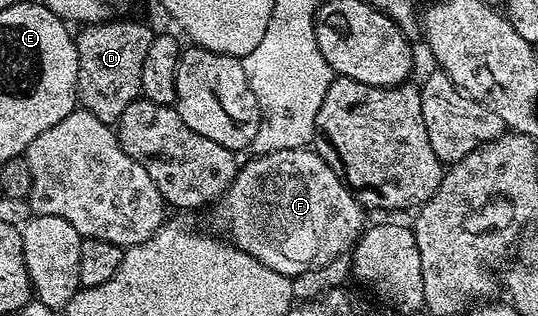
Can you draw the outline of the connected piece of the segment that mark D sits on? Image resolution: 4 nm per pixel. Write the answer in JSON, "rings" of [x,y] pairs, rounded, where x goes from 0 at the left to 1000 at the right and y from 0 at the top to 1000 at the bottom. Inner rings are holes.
{"rings":[[[204,60],[186,73],[165,73],[149,108],[141,108],[143,171],[147,174],[147,263],[143,304],[149,329],[169,364],[182,370],[193,396],[208,399],[236,351],[243,323],[257,316],[266,237],[266,187],[273,187],[273,149],[281,149],[288,114],[262,66],[217,66]]]}

